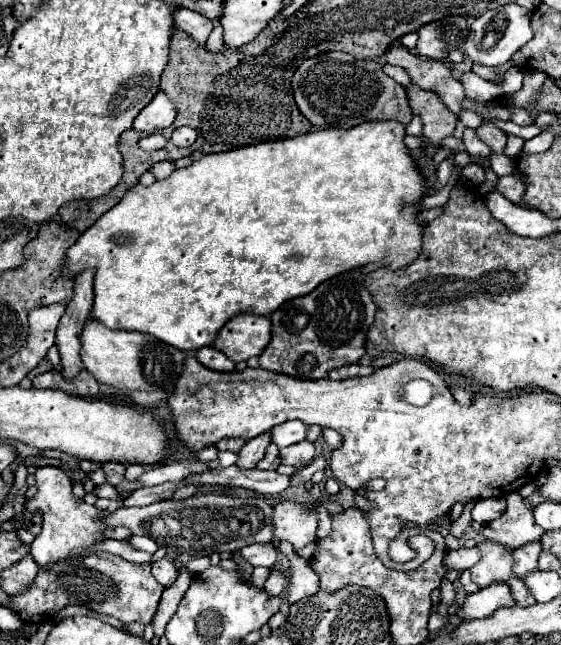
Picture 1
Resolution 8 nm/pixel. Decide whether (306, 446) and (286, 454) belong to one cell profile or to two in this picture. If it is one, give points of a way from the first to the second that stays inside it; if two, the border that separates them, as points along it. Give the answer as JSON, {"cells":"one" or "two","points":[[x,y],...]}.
{"cells":"one","points":[[296,452]]}

